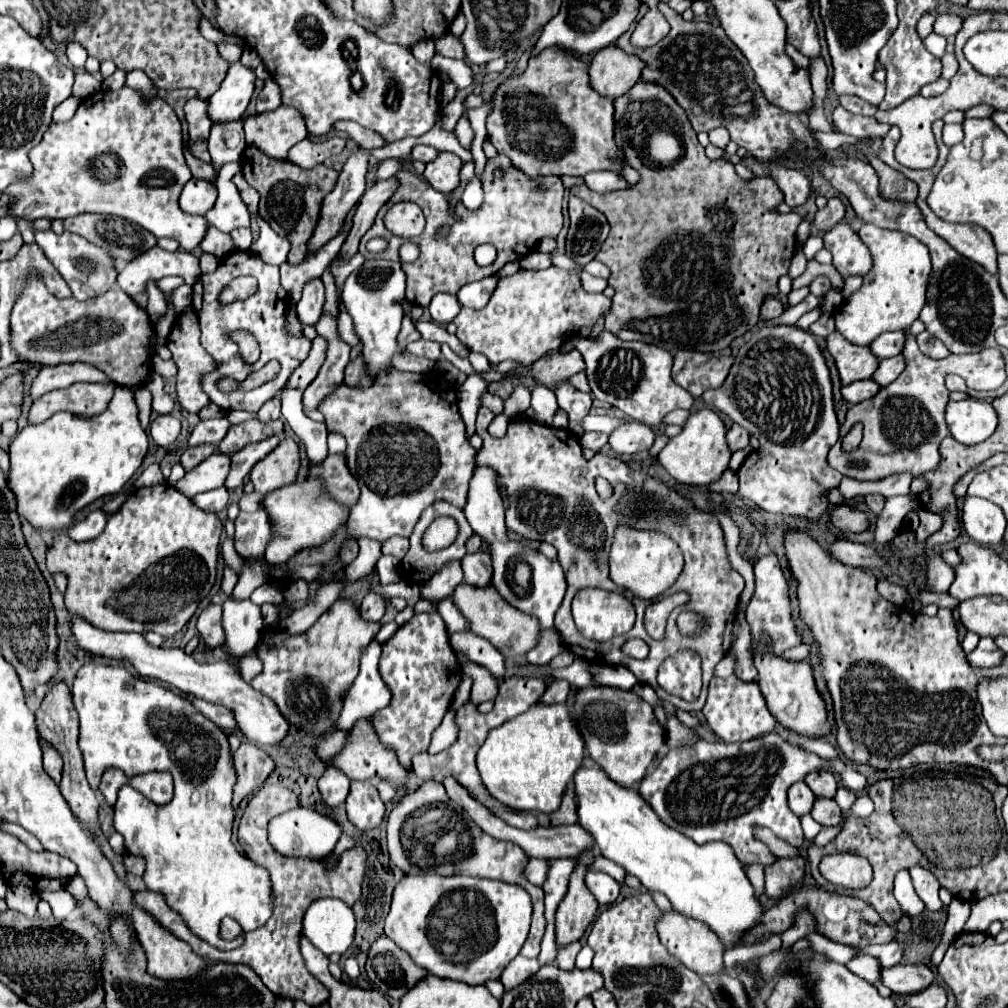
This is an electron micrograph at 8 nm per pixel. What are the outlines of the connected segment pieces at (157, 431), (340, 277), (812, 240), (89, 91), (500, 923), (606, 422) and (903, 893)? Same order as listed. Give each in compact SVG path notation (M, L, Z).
M160 414L150 426L150 436L158 446L170 446L180 434L180 420L170 414Z
M356 254L356 256L352 256L350 260L344 260L344 262L340 262L340 260L334 260L334 262L332 262L332 274L334 274L334 278L336 278L338 292L342 290L342 284L344 284L344 280L348 278L348 274L350 274L352 270L356 270L362 262L364 262L364 258L362 258L360 254Z
M810 236L803 247L803 252L807 260L814 258L815 254L824 247L821 236Z
M78 70L78 72L76 72L74 86L72 86L72 96L84 100L84 98L96 94L96 92L100 90L100 86L102 86L102 84L100 84L92 74L88 74L88 72L84 72L84 70Z
M438 874L404 876L394 888L392 906L384 920L384 934L392 938L404 952L410 954L410 958L418 966L424 966L424 970L428 970L430 974L476 986L488 980L498 980L502 970L510 964L510 960L516 958L528 936L530 914L532 914L530 896L522 886L516 884L472 876L438 876Z
M588 414L584 418L584 430L596 430L596 432L606 432L610 434L615 428L625 423L623 418L599 416L596 414Z
M900 870L896 874L896 880L894 880L894 896L900 902L904 914L918 916L918 914L922 914L926 910L924 902L914 892L914 886L912 886L912 880L910 880L908 870Z

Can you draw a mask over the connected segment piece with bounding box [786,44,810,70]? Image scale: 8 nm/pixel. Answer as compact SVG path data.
M786 46L786 54L792 58L792 62L796 64L796 66L800 66L800 68L804 68L804 70L810 70L810 60L804 56L804 54L800 54L794 46Z

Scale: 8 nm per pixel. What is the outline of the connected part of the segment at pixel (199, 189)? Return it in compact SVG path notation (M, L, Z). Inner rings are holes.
M190 178L180 194L180 208L188 214L206 214L216 202L216 186L208 180Z

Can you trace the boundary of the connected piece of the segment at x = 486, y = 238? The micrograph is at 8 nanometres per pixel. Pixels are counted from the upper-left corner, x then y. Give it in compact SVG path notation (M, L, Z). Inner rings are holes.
M498 154L496 158L486 162L486 170L482 174L482 184L484 184L484 204L480 210L470 212L466 210L462 204L458 204L454 208L454 212L448 206L448 198L442 192L436 192L430 184L422 182L420 178L412 176L410 172L400 170L396 174L396 178L400 180L400 188L396 190L396 194L380 208L372 228L362 236L360 240L360 254L364 256L366 250L366 242L372 236L382 236L388 240L388 248L384 252L380 252L374 258L384 258L384 260L398 260L398 248L406 242L404 238L392 234L390 230L386 230L384 226L384 214L396 204L396 202L404 202L410 200L414 204L418 204L424 212L426 218L426 228L420 236L412 238L412 242L416 242L420 246L420 258L412 264L402 264L402 270L406 272L408 278L408 294L406 300L410 304L418 304L418 306L428 306L434 294L456 294L464 284L468 282L476 282L482 280L486 276L492 276L496 270L500 270L506 262L522 258L526 254L530 254L538 240L544 236L558 236L560 228L562 228L562 194L564 194L564 186L562 180L556 176L546 176L544 182L538 182L536 178L528 178L526 174L520 174L520 170L516 170L508 158L504 158L502 154ZM494 168L502 168L506 174L504 178L496 178L492 172ZM536 184L546 184L548 190L546 194L534 194L534 186ZM438 226L450 226L450 234L446 238L434 238L434 232ZM480 244L492 244L498 252L496 260L490 266L478 266L474 260L474 250Z

